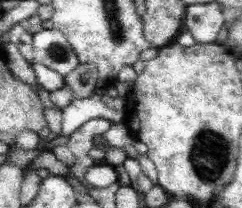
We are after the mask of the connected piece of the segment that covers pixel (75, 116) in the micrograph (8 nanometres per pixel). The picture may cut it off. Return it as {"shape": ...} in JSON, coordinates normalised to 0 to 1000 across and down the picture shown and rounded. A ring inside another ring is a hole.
{"shape":[[[405,380],[388,452],[372,471],[322,476],[306,466],[289,505],[260,519],[248,654],[285,654],[310,625],[322,625],[347,587],[380,567],[434,567],[467,591],[521,587],[521,534],[479,534],[455,524],[421,486],[421,462],[438,447],[438,418],[421,413],[421,389]]]}

